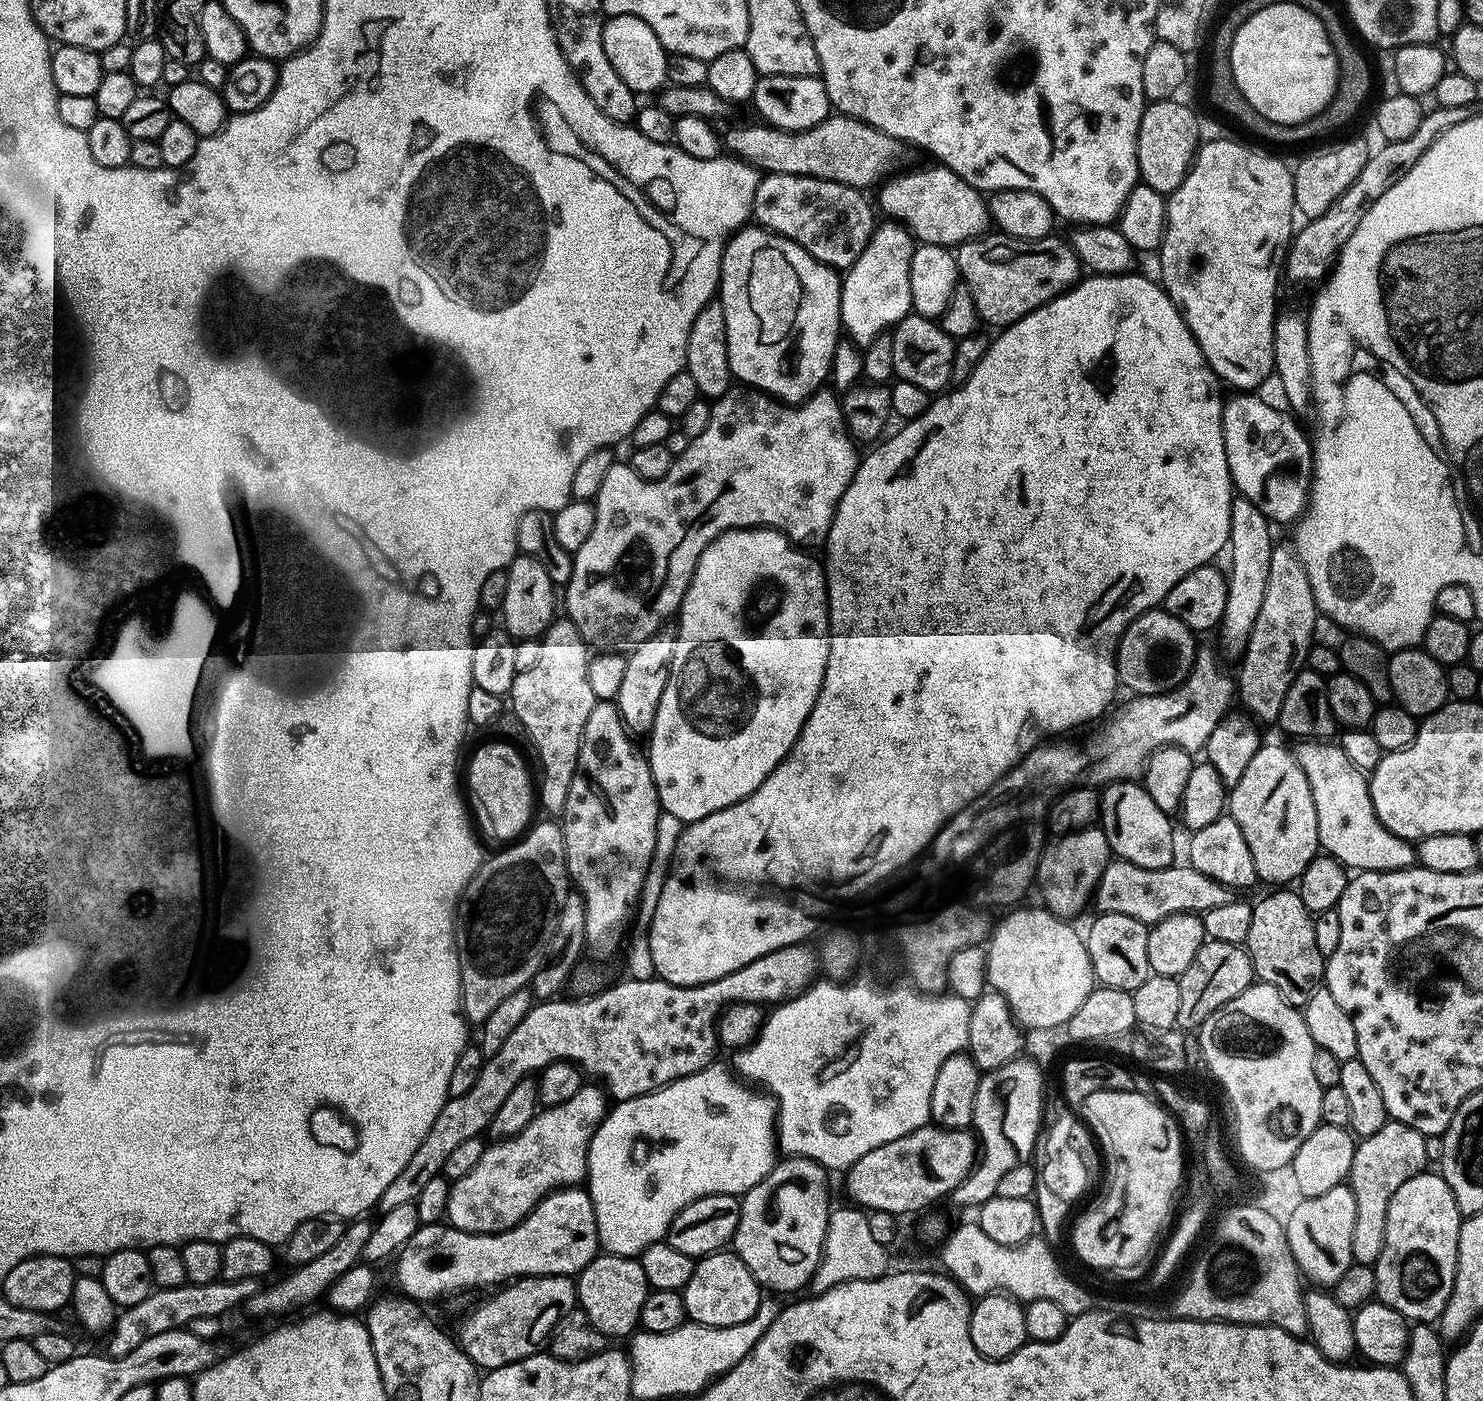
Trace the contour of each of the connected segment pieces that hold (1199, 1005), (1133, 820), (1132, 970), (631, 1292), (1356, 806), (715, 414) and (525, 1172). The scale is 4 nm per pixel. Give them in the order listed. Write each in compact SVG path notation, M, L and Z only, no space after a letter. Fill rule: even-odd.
M1205 939L1198 954L1194 954L1190 966L1186 966L1186 970L1178 979L1180 985L1178 986L1179 1005L1176 1027L1181 1030L1189 1030L1188 1028L1196 1030L1203 1020L1210 1018L1210 1014L1214 1014L1214 1010L1238 998L1242 990L1246 990L1254 983L1252 959L1239 944Z
M1119 780L1100 792L1098 824L1104 829L1115 859L1134 862L1134 866L1142 866L1146 870L1172 867L1177 859L1176 840L1172 837L1172 824L1168 820L1171 820L1169 813L1158 810L1143 783Z
M1102 912L1095 918L1097 920L1089 926L1088 932L1086 931L1086 943L1090 954L1090 966L1096 975L1096 984L1123 992L1131 993L1138 990L1138 986L1142 986L1142 982L1146 982L1146 978L1153 975L1150 954L1148 953L1149 925L1138 922L1138 918L1129 918L1127 914Z
M597 1254L575 1277L579 1311L606 1338L628 1338L637 1331L642 1314L642 1302L649 1294L648 1279L639 1259L631 1256Z
M1306 740L1297 745L1294 755L1298 766L1302 766L1302 774L1306 774L1306 782L1310 782L1314 810L1318 814L1318 838L1321 849L1345 868L1356 872L1389 872L1413 867L1417 863L1413 841L1398 838L1390 834L1386 826L1382 826L1378 814L1374 814L1374 806L1368 793L1369 777L1360 772L1358 766L1354 766L1350 758L1346 758L1346 754L1342 754L1339 743Z
M747 386L729 388L725 396L721 396L712 404L710 422L706 426L706 430L702 430L702 434L691 437L689 449L681 456L673 459L672 469L670 474L666 474L666 478L643 480L628 462L624 462L624 464L613 462L610 466L609 472L606 473L606 482L602 482L602 490L598 490L594 501L596 506L594 530L590 532L590 538L586 538L586 543L574 553L572 577L566 586L566 592L568 592L567 619L576 623L580 637L584 639L585 644L593 649L603 650L605 653L628 654L639 644L646 642L651 636L661 631L667 625L664 623L671 616L673 619L679 613L680 604L690 586L702 550L706 550L706 546L710 542L714 542L714 538L718 538L722 533L728 532L732 528L758 528L761 526L777 528L779 532L783 532L793 544L801 549L823 549L828 543L828 531L832 525L838 502L844 491L850 486L856 473L858 463L856 447L858 447L857 441L850 435L848 426L844 423L844 410L835 391L821 390L815 392L803 404L789 406L772 396L766 395L765 392L756 391L755 388Z
M581 1086L578 1094L567 1102L537 1111L536 1117L510 1139L489 1143L482 1158L478 1158L478 1166L449 1187L447 1223L463 1232L505 1232L529 1216L544 1196L558 1188L579 1185L588 1174L588 1143L606 1115L606 1093L603 1087L592 1087L596 1088Z

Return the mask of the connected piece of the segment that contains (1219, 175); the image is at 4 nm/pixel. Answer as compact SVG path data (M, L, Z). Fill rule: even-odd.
M1212 140L1209 142L1201 143L1200 147L1196 150L1196 157L1192 160L1192 165L1188 167L1188 173L1183 182L1179 184L1176 189L1174 189L1166 200L1166 219L1164 221L1164 240L1160 243L1158 249L1158 257L1160 256L1160 276L1158 275L1159 283L1162 285L1165 292L1168 293L1168 297L1174 302L1174 306L1182 314L1182 318L1186 322L1188 329L1194 334L1194 338L1198 342L1198 346L1202 350L1202 354L1206 358L1209 368L1215 370L1217 377L1225 385L1228 384L1232 387L1232 390L1256 390L1260 383L1263 382L1267 376L1271 377L1273 375L1274 369L1272 363L1274 362L1274 330L1276 329L1276 317L1278 315L1278 307L1276 308L1276 271L1281 271L1282 265L1285 263L1286 257L1288 255L1288 245L1291 244L1294 235L1294 224L1292 228L1292 216L1296 212L1296 199L1294 198L1294 182L1292 181L1293 169L1291 167L1287 168L1282 161L1276 156L1271 156L1268 152L1259 152L1256 148L1247 148L1244 144L1239 144L1236 140Z

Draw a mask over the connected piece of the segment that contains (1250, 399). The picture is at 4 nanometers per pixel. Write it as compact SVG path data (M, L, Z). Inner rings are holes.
M1232 394L1224 401L1222 434L1232 487L1273 525L1292 526L1308 506L1313 477L1312 440L1304 437L1303 430L1283 407L1275 408L1256 395L1260 394Z

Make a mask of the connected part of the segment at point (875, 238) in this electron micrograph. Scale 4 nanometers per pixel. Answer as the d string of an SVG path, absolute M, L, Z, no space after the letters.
M884 222L875 229L860 257L853 262L842 276L840 287L840 322L847 339L851 340L857 348L864 350L875 340L896 327L901 320L907 318L912 312L912 294L910 292L910 262L916 252L917 245L914 237L905 225L899 222Z

